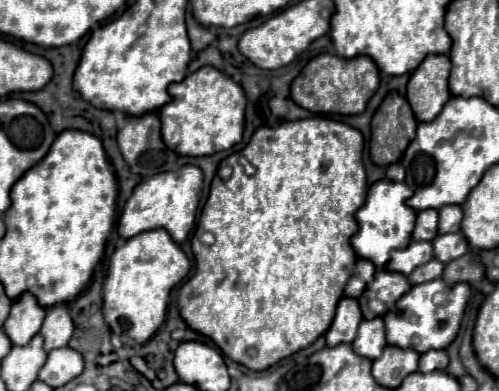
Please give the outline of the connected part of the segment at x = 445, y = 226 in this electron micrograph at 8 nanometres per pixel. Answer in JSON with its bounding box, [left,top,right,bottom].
[438,205,462,231]

